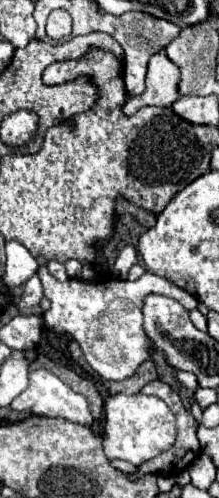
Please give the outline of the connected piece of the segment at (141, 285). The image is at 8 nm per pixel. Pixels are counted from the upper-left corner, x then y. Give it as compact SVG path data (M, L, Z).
M39 258L39 278L43 282L43 288L45 288L45 298L51 302L51 308L47 312L43 312L43 320L45 320L45 326L51 328L53 332L57 334L69 334L73 340L79 342L87 362L91 364L91 368L105 380L125 380L129 376L135 374L137 366L143 364L145 360L151 358L151 340L149 336L145 334L145 328L143 328L143 312L141 312L141 306L143 306L143 300L149 296L149 294L163 294L163 296L169 296L173 300L177 300L185 310L195 310L197 308L197 300L187 294L185 290L181 290L179 286L171 284L167 278L161 278L161 276L155 276L151 272L145 272L139 280L103 280L103 282L89 282L89 280L73 280L73 284L69 282L59 282L57 278L53 278L47 268L45 268L47 260L45 258Z

